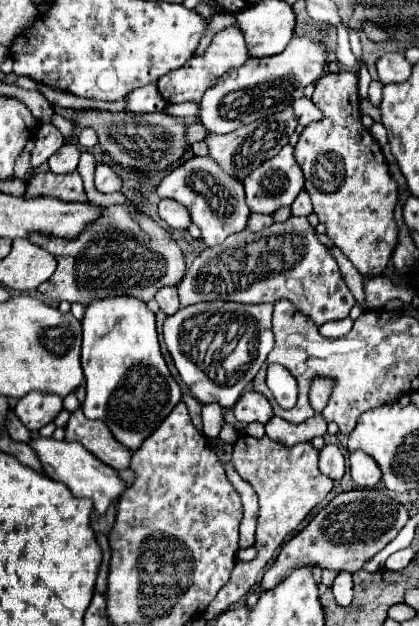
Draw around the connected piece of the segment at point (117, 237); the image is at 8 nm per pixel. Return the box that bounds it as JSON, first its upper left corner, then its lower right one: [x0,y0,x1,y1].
[28,205,186,307]

